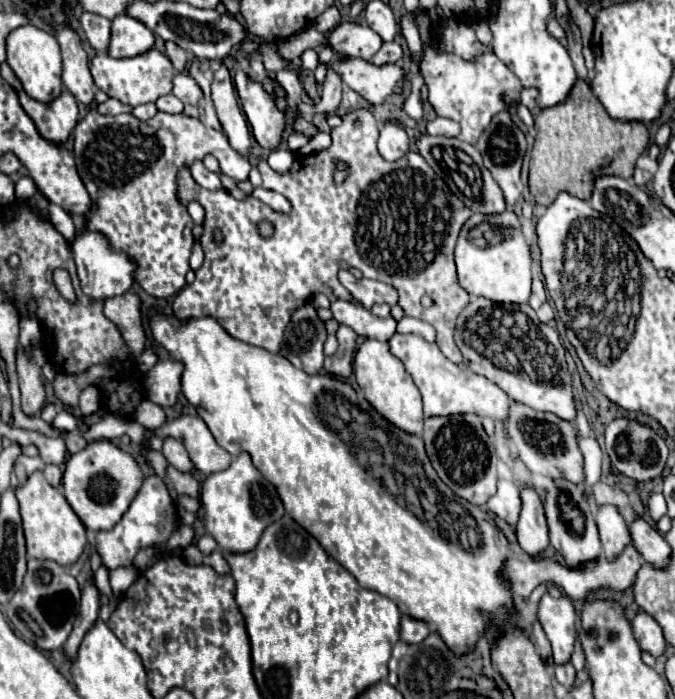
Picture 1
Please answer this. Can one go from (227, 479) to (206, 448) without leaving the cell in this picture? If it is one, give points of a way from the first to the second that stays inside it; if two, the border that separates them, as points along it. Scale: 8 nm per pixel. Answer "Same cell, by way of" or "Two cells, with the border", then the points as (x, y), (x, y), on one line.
Two cells, with the border (204, 477), (229, 468), (233, 462), (233, 457)

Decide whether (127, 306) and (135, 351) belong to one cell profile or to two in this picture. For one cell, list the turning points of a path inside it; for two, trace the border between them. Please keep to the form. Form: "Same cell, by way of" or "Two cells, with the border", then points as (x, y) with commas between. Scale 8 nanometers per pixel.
Same cell, by way of (135, 328)

